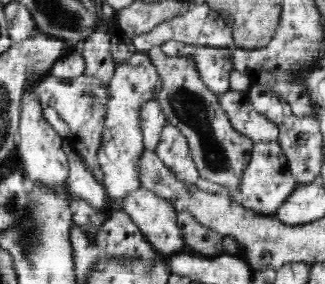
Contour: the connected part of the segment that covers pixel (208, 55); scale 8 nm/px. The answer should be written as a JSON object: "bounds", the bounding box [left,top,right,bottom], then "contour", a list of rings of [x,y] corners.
{"bounds":[160,41,234,96],"contour":[[[177,41],[165,42],[160,47],[171,57],[191,58],[207,89],[216,96],[231,91],[229,72],[234,69],[230,59],[231,48],[191,45]]]}

